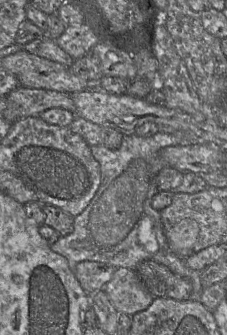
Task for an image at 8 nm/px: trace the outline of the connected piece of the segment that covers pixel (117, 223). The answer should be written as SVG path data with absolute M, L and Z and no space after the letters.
M159 131L151 137L139 137L136 134L123 136L122 144L117 150L111 150L104 145L91 146L91 152L100 165L100 186L88 204L88 206L73 218L73 231L50 245L53 252L62 255L68 261L70 270L74 273L76 266L83 261L100 262L117 268L133 269L143 261L152 260L168 267L172 272L189 280L192 283L192 294L189 300L198 300L203 292L200 272L190 269L185 259L174 254L168 245L160 211L152 207L152 199L159 192L157 187L157 175L167 167L160 157L160 151L169 146L184 143L185 133L175 131L173 133Z

